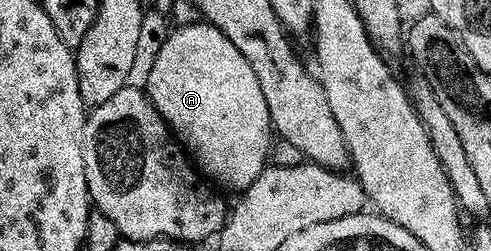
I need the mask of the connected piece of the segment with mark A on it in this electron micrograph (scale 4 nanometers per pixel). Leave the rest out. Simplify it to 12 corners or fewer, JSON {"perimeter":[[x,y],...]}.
{"perimeter":[[216,25],[176,28],[145,92],[204,178],[269,167],[269,103]]}

